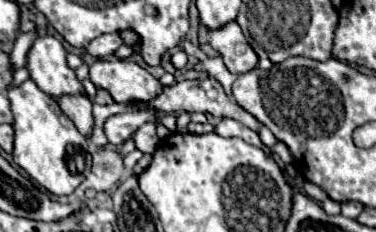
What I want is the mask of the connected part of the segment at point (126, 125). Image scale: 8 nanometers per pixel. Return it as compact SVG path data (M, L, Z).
M121 113L113 115L109 121L105 121L105 135L111 145L125 143L137 127L141 127L145 121L155 121L157 113Z

